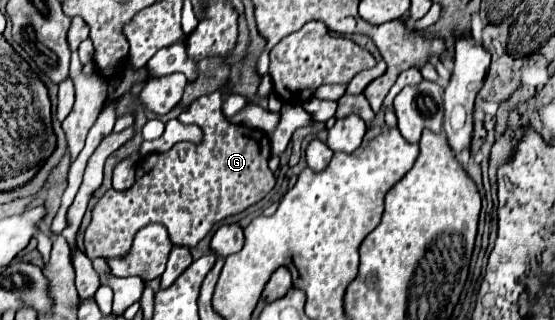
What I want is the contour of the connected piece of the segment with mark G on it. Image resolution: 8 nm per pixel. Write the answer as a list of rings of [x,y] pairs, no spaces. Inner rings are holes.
[[[218,90],[208,96],[200,96],[190,104],[186,112],[180,114],[180,122],[190,122],[202,128],[204,138],[200,144],[191,142],[178,142],[174,148],[170,148],[164,154],[150,154],[148,158],[142,158],[136,168],[136,184],[130,190],[116,192],[110,188],[92,210],[92,222],[84,230],[84,252],[90,260],[96,258],[122,258],[128,254],[134,234],[152,224],[160,222],[168,228],[170,240],[174,246],[196,246],[216,222],[226,220],[228,216],[244,212],[248,206],[260,202],[272,188],[274,188],[274,174],[268,168],[270,158],[270,142],[268,136],[251,128],[234,126],[230,124],[222,114],[222,100],[226,100],[226,92]]]

